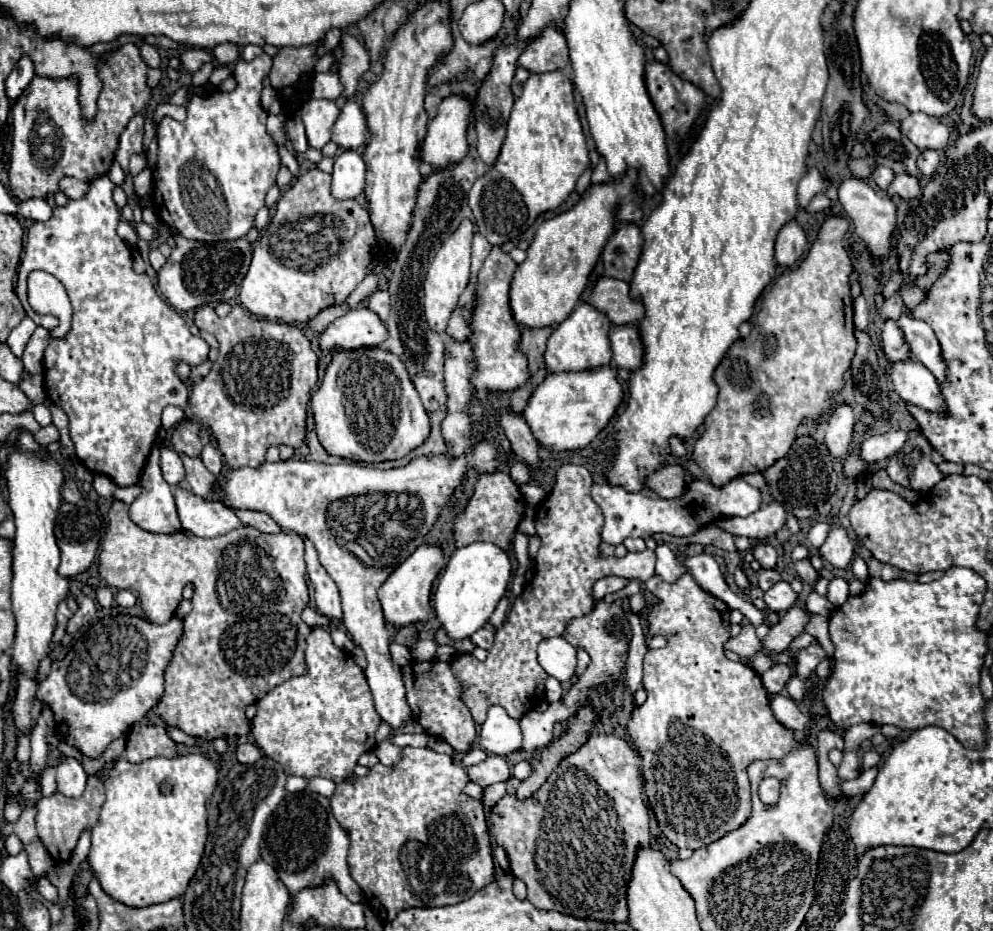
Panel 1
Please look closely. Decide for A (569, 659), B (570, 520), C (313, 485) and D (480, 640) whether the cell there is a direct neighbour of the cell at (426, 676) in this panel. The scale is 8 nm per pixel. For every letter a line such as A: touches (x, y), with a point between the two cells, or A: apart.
A: apart
B: touches (462, 694)
C: touches (406, 694)
D: apart

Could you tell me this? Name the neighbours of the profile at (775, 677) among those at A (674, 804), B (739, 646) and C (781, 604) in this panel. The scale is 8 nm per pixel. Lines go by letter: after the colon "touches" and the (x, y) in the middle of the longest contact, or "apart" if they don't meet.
A: touches (763, 685)
B: apart
C: apart

